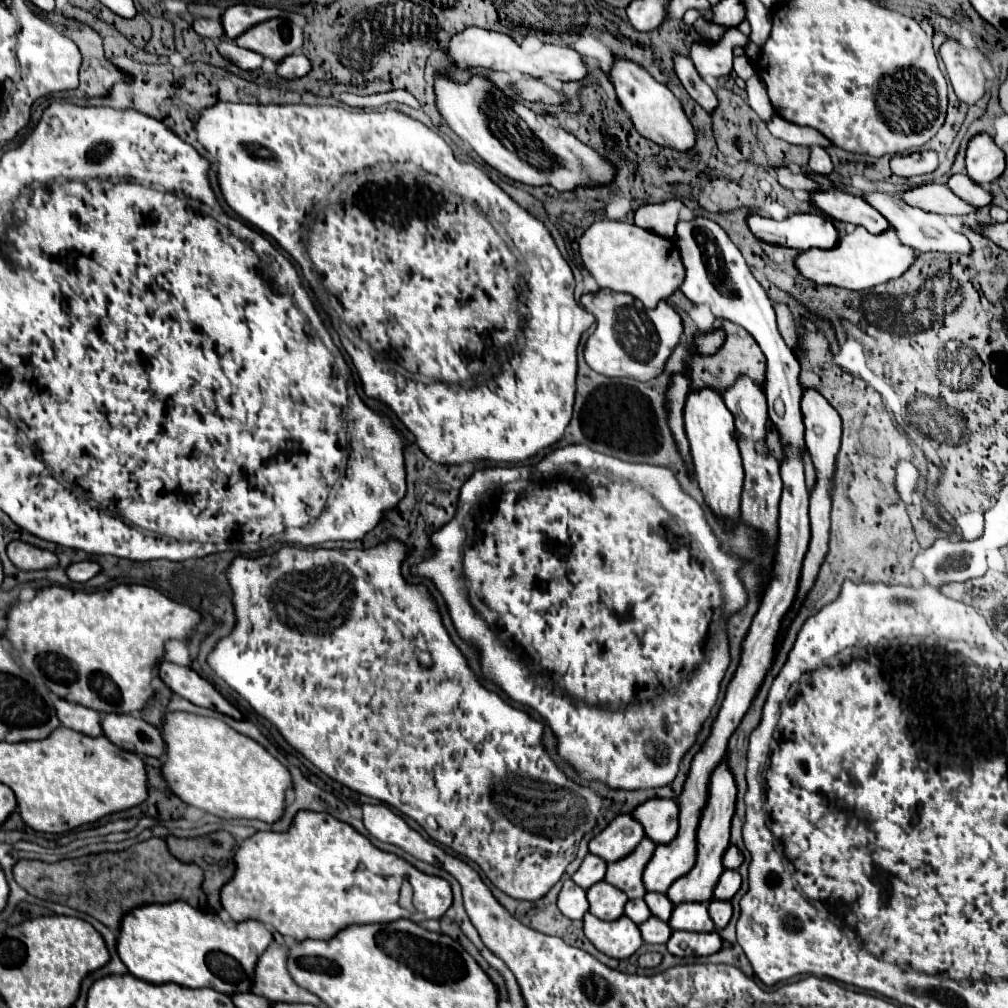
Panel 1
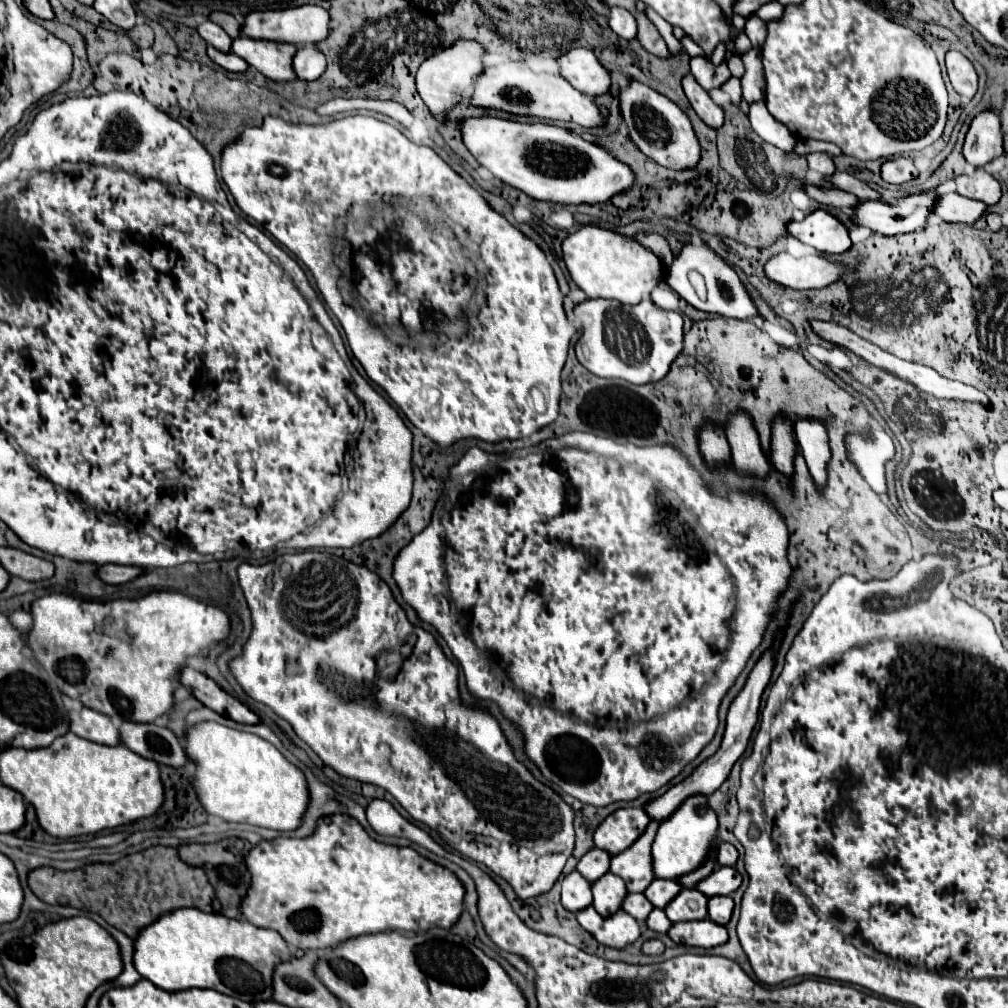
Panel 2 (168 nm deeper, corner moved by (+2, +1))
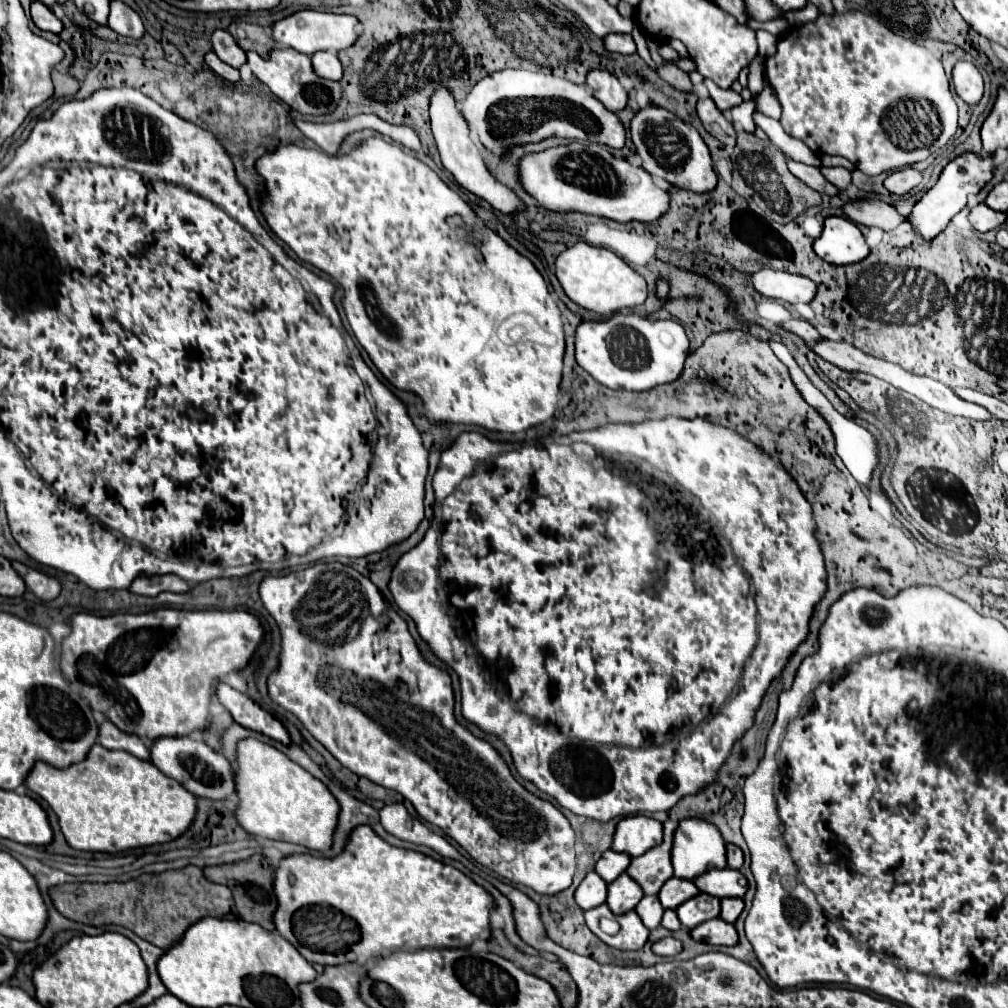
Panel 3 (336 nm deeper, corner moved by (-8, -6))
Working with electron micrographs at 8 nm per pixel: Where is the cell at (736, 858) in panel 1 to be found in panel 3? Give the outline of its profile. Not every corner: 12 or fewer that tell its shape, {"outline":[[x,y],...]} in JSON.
{"outline":[[726,845],[726,863],[730,869],[740,869],[744,863],[742,849]]}

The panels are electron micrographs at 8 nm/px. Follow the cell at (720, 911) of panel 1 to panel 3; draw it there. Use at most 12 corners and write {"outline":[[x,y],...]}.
{"outline":[[738,897],[722,901],[720,917],[734,923],[744,909],[744,901]]}

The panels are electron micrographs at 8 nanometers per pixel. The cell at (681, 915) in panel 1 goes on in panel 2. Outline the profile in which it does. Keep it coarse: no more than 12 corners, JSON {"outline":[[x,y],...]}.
{"outline":[[684,888],[666,908],[672,922],[708,916],[708,898]]}

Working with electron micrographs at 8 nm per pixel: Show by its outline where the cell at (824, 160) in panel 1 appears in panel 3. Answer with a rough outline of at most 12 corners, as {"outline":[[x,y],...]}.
{"outline":[[822,167],[824,175],[840,191],[852,181],[844,167]]}

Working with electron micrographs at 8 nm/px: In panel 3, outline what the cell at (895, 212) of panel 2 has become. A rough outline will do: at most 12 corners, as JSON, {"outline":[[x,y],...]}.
{"outline":[[962,153],[914,205],[910,223],[924,239],[992,179],[994,157]]}

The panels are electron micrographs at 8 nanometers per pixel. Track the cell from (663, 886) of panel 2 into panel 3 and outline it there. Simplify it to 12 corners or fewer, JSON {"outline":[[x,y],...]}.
{"outline":[[668,879],[658,897],[664,909],[676,909],[700,891],[694,881]]}

